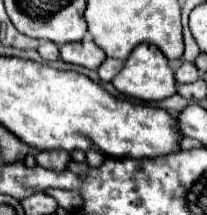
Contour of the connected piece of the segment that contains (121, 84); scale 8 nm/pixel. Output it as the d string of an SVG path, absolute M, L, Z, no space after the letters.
M139 44L131 52L123 70L113 78L113 86L125 96L145 102L159 102L177 92L169 62L153 44Z

